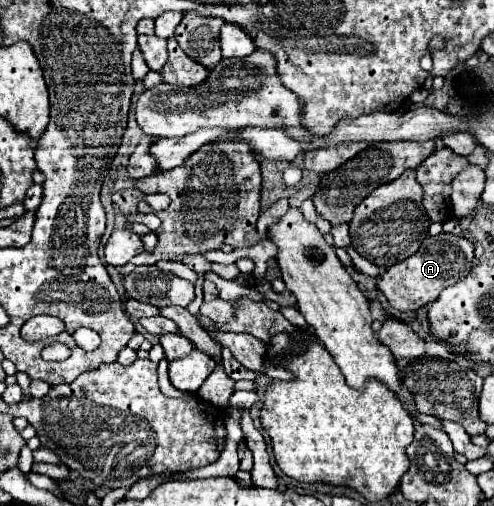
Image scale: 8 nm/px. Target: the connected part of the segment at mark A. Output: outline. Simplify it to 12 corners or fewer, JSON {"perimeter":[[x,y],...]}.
{"perimeter":[[454,234],[376,278],[396,310],[418,310],[470,274],[474,244]]}

